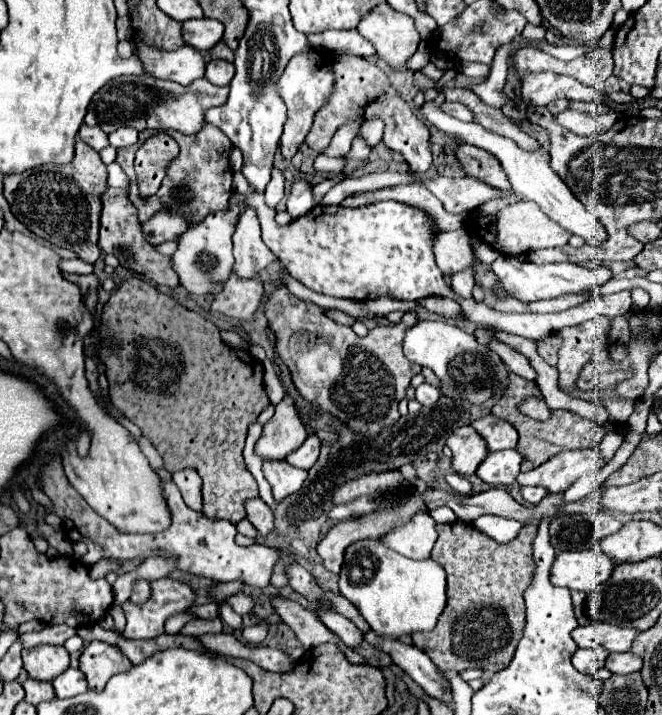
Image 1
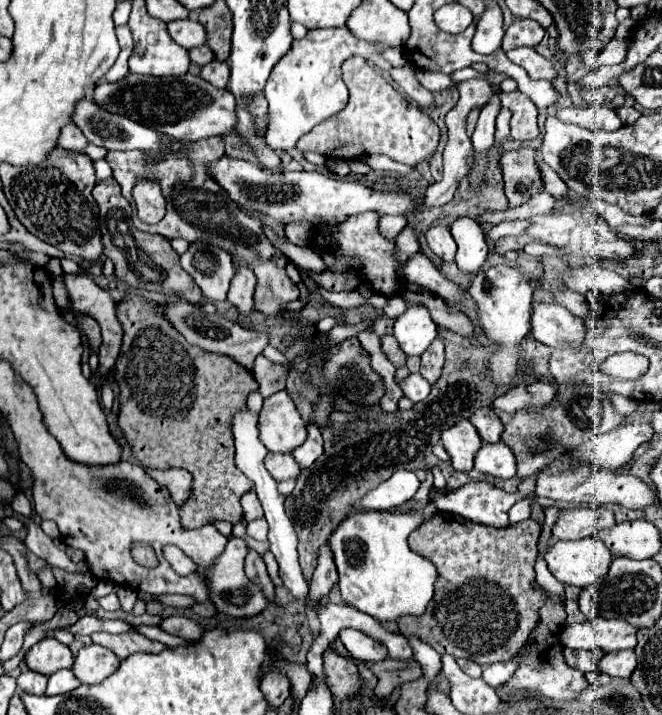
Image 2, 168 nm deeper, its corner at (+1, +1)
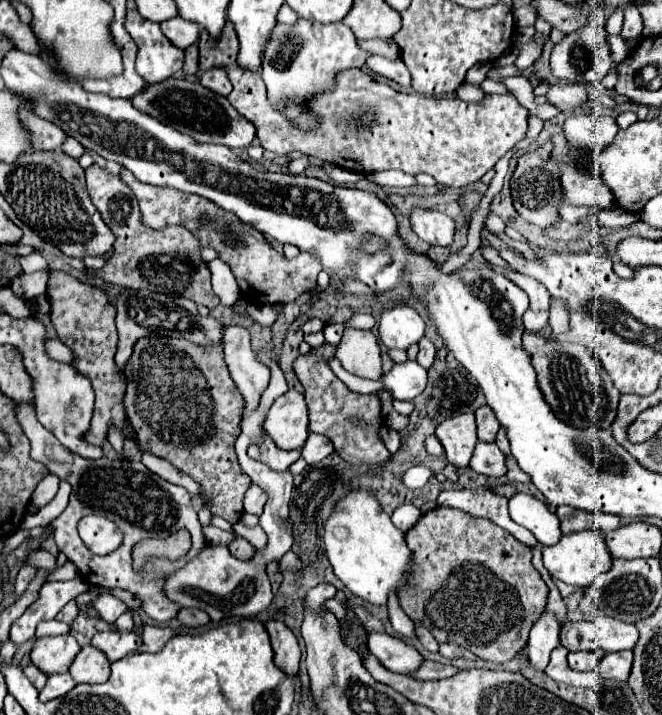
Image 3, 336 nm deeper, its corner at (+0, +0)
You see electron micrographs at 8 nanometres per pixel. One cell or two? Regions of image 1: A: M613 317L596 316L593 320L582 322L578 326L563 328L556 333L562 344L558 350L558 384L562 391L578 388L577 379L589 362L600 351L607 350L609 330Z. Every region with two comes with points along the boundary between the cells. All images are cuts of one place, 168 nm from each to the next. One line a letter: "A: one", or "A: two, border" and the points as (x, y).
A: one

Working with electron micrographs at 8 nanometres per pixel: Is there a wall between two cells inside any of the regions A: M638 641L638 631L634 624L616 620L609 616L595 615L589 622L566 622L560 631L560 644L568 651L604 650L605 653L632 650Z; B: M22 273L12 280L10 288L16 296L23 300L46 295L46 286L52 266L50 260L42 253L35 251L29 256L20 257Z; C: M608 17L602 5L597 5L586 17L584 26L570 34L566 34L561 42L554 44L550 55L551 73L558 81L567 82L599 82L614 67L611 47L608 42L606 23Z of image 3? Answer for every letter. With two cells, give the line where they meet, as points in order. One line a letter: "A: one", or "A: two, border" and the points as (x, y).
A: one
B: two, border (49, 271), (35, 271), (22, 273)
C: one

